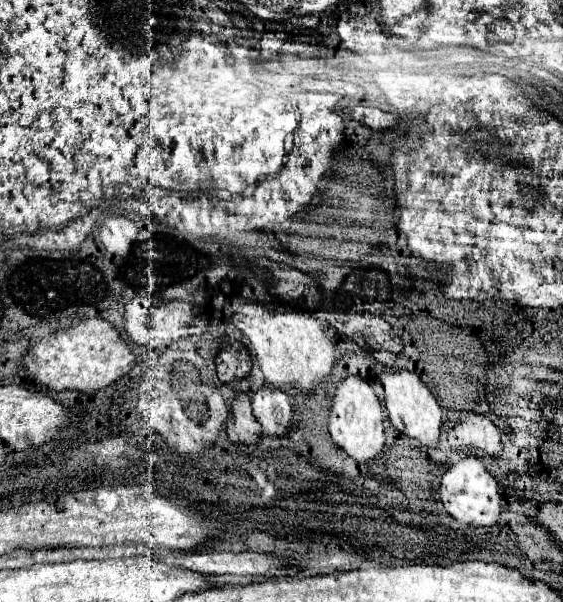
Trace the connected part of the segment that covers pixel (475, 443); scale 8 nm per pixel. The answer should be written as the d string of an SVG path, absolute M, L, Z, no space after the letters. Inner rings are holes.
M469 415L463 423L447 431L453 449L477 449L489 457L501 457L501 437L497 427L485 415Z

